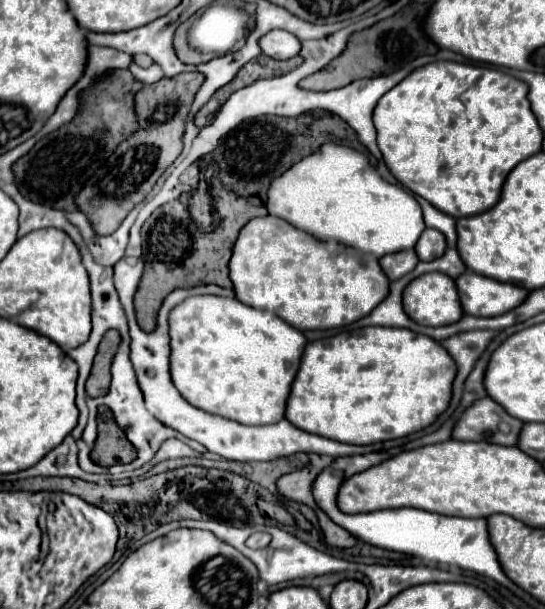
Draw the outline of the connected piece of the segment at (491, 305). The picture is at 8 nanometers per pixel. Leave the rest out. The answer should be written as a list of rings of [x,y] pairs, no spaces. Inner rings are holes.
[[[464,272],[456,280],[458,296],[464,314],[474,316],[498,316],[516,308],[526,298],[528,290],[514,284],[504,284],[474,272]]]

